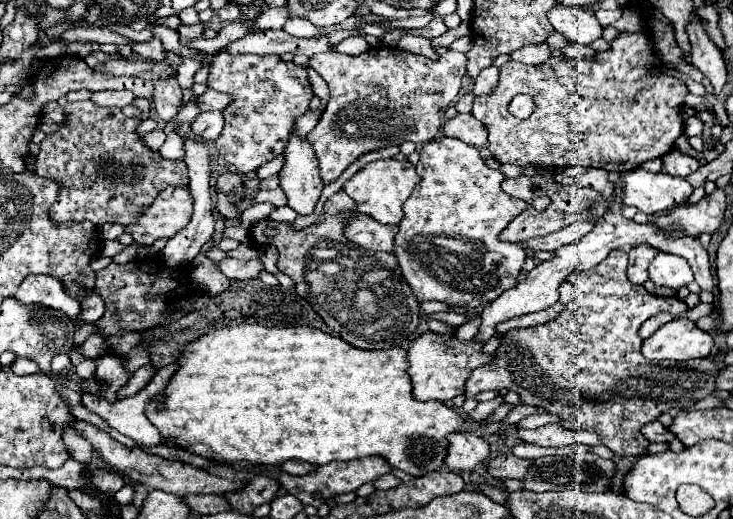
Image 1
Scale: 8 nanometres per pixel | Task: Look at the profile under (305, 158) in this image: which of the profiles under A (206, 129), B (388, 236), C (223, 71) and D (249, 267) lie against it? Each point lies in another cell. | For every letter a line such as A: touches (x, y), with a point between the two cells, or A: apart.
A: apart
B: apart
C: touches (287, 141)
D: apart

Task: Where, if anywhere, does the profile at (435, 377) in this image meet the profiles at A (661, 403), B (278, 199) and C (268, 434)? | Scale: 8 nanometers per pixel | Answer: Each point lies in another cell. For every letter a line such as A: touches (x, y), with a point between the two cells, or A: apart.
A: touches (477, 367)
B: apart
C: touches (411, 384)

